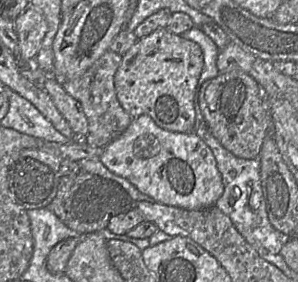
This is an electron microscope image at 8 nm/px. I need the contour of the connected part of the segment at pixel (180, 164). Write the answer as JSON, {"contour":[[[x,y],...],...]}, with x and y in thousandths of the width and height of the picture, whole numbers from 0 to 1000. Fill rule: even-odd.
{"contour":[[[497,408],[446,415],[426,457],[346,525],[329,567],[386,624],[426,635],[473,684],[554,727],[638,745],[715,734],[755,674],[725,564],[708,528],[664,479],[540,454]]]}

